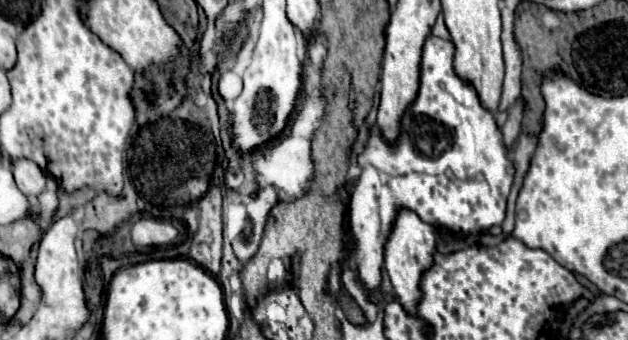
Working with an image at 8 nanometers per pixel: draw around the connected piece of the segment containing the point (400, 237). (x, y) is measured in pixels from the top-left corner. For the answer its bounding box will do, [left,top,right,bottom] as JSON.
[384,209,436,315]

